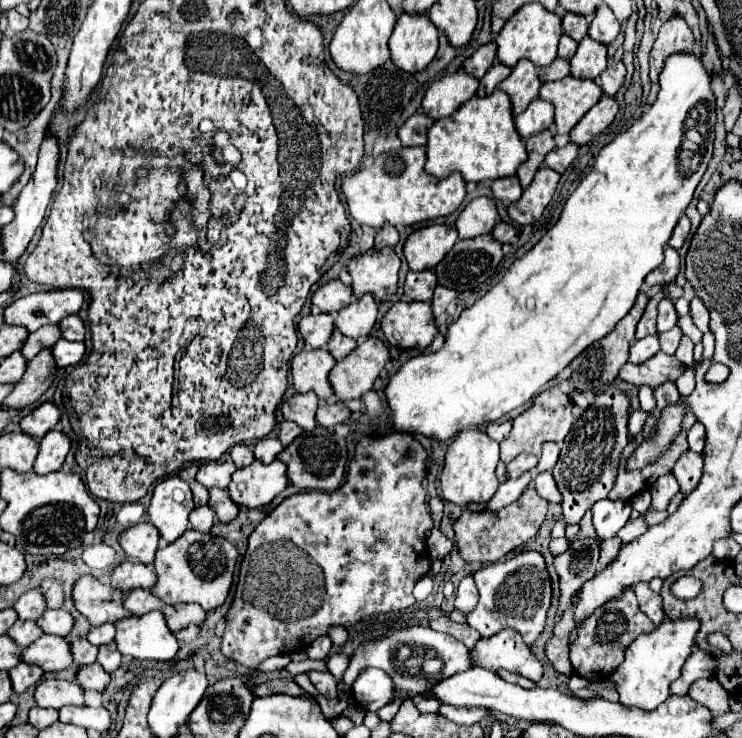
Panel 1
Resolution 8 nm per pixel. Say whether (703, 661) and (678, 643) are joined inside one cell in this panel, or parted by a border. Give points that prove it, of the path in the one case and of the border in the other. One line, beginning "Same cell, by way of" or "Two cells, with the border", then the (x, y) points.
Two cells, with the border (670, 695), (670, 684), (681, 676), (684, 662), (690, 657), (693, 649), (697, 647)

